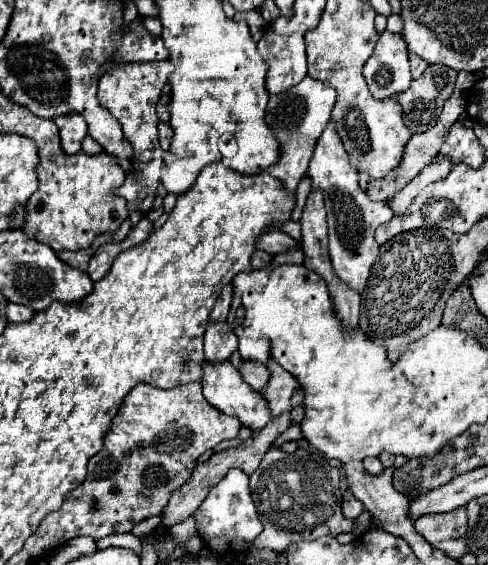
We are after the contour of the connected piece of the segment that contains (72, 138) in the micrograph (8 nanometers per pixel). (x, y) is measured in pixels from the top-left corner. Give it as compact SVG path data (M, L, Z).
M69 113L69 115L59 115L53 121L59 127L63 151L69 153L69 155L81 151L81 143L87 137L87 123L85 123L85 119L81 115L77 115L77 113Z

